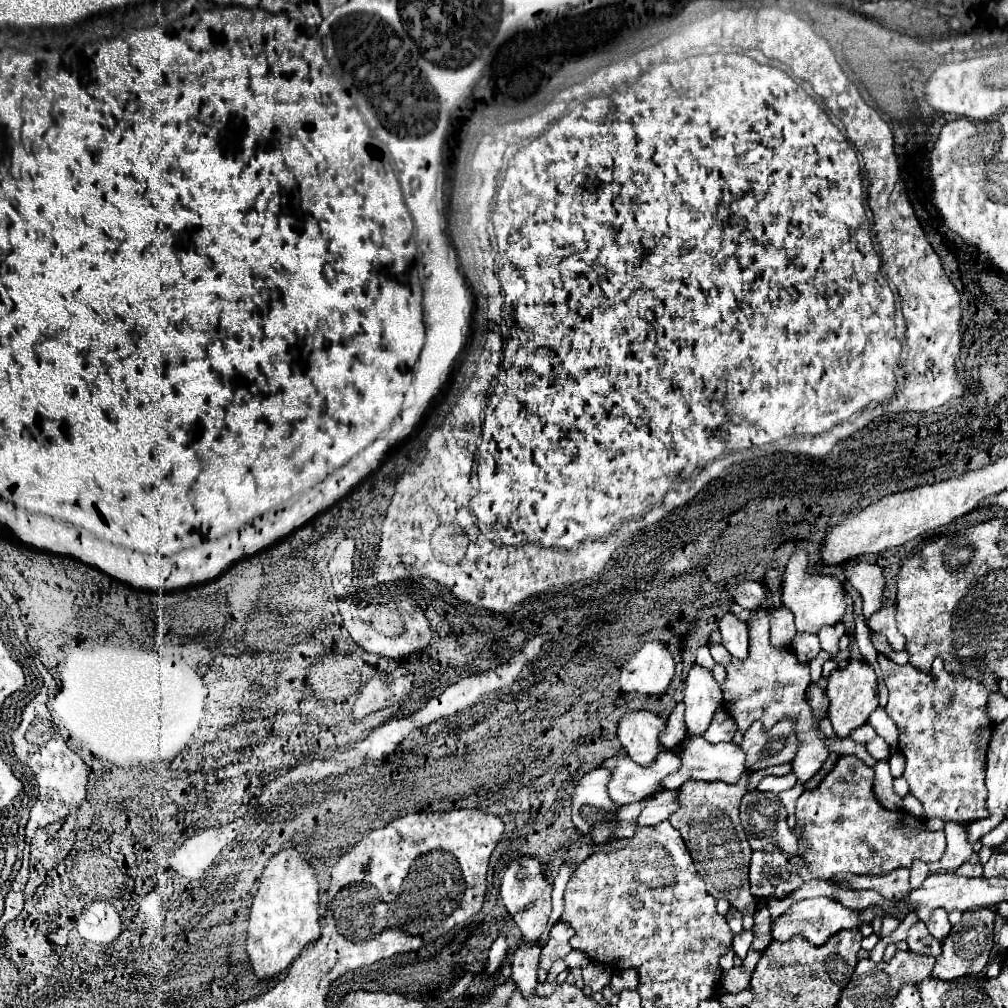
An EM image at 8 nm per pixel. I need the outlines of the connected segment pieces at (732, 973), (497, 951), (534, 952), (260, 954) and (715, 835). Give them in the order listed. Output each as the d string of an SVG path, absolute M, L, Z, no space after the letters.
M749 949L747 957L743 959L743 965L725 971L721 985L723 985L727 991L731 991L731 993L737 993L737 991L741 991L741 989L747 989L747 987L749 987L749 981L751 981L751 975L753 975L753 969L755 969L757 961L761 959L761 955L763 955L763 951Z
M501 935L493 945L491 945L491 951L489 951L489 963L487 963L487 973L493 975L499 965L505 961L507 957L507 939Z
M519 941L517 949L513 953L513 979L517 983L517 989L525 995L531 997L537 987L537 965L539 965L539 955L541 955L541 945L535 943L525 943Z
M295 845L277 851L271 859L267 859L259 879L259 889L253 897L247 929L247 953L251 967L259 977L277 977L295 961L295 957L301 955L307 945L319 939L321 925L317 907L319 881L315 869Z
M743 775L735 785L723 781L687 781L679 789L679 809L669 821L683 835L697 867L707 867L709 863L749 863L751 847L739 821L739 803L747 793L747 785L749 775Z

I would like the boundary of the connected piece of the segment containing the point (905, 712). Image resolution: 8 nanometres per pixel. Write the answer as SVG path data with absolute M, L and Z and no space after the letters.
M879 653L879 665L889 689L887 715L899 729L899 751L907 759L903 777L925 809L925 817L941 817L943 821L975 821L987 817L987 747L993 723L987 715L987 699L999 691L999 677L991 671L983 679L951 675L943 667L943 659L935 659L929 675L913 665L897 665Z

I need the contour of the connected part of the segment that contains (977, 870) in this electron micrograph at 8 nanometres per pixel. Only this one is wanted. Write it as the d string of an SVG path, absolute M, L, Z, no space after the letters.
M973 853L971 859L967 859L955 873L963 875L963 877L983 877L983 865L979 861L979 855Z

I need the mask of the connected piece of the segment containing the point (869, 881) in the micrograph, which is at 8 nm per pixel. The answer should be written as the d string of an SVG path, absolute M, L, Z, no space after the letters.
M899 869L891 871L891 875L867 875L867 877L857 877L857 875L841 875L853 889L873 889L881 893L885 899L903 899L907 891L911 891L909 885L909 869Z

